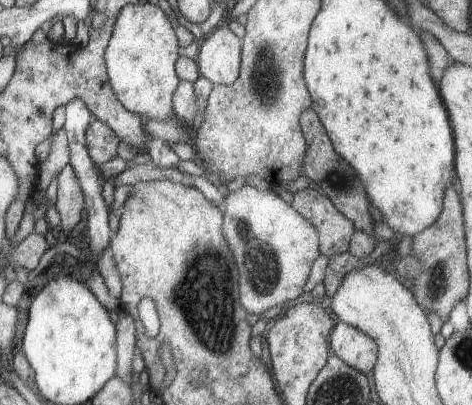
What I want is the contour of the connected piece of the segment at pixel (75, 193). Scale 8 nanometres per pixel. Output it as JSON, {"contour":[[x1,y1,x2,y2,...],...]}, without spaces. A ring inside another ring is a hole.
{"contour":[[67,163,59,171,55,180,57,181,57,201,54,207,60,218,60,226,63,230,71,230,82,219,81,211,84,210,84,196,71,163]]}

